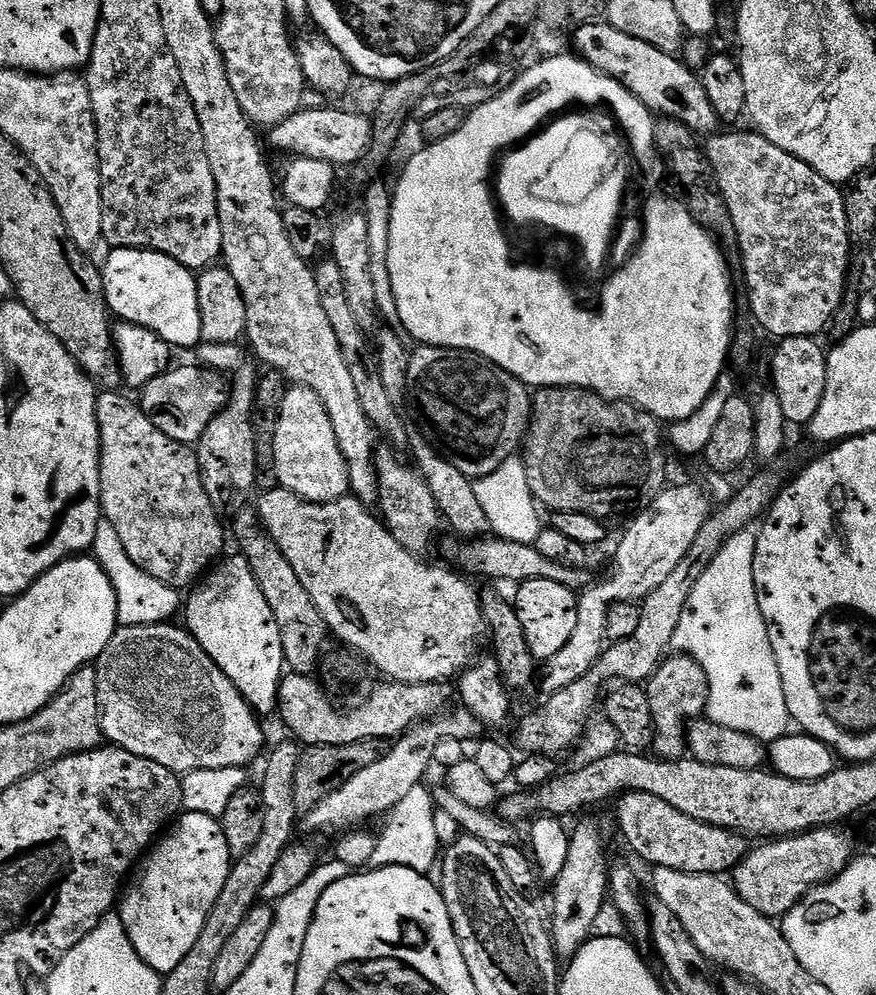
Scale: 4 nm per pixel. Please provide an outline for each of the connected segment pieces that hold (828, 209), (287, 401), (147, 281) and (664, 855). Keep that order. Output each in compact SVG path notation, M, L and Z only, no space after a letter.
M755 130L724 131L709 135L708 144L706 140L703 149L716 168L720 187L726 193L730 218L736 231L734 240L740 243L740 252L744 255L744 280L748 283L751 319L780 340L795 336L819 337L819 332L831 325L833 316L845 299L854 251L841 185L822 178L818 170L774 146L774 142Z
M289 387L280 401L278 415L276 433L270 436L277 485L315 504L334 502L349 495L346 458L320 396L309 388Z
M112 248L102 266L108 310L117 321L154 330L173 349L195 349L201 343L202 314L193 269L145 248Z
M625 792L619 797L618 803L616 820L620 823L620 832L625 842L646 863L656 868L718 876L731 873L750 851L750 844L747 844L749 841L741 833L698 822L690 818L690 814L682 814L682 810L674 810L674 806L662 802L662 798L654 798L654 794Z

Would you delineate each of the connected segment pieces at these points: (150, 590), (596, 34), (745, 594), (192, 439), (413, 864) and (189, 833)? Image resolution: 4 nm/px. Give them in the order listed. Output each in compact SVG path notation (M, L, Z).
M101 519L98 534L94 534L90 552L114 586L114 594L118 602L116 622L119 627L133 628L134 626L166 624L173 619L172 615L175 612L177 615L181 611L181 593L158 578L150 578L146 570L134 566L134 562L130 562L130 554L126 554L126 546L122 546L122 538L118 538L118 530L114 530L114 526L110 526L108 520Z
M607 22L583 24L581 28L575 29L574 36L575 55L604 76L614 78L626 86L626 90L630 90L653 114L680 120L697 134L712 134L721 127L721 118L710 102L703 79L679 55L658 50L650 46L650 42L642 42L639 38L630 38L630 34L614 30L614 26Z
M745 530L738 534L734 534L724 543L722 550L714 558L714 562L710 562L706 574L702 574L702 578L698 578L698 586L694 586L694 590L690 594L690 602L686 606L686 610L682 610L682 622L678 622L678 630L674 630L672 648L675 649L677 653L692 656L700 663L702 668L706 670L706 678L708 679L707 719L718 722L718 726L730 726L730 730L742 730L754 738L758 738L765 742L771 742L777 740L779 736L783 736L789 731L788 724L790 725L790 717L788 715L788 707L786 706L786 694L782 690L782 674L778 670L778 662L774 658L774 650L770 646L768 623L762 618L762 610L758 606L758 594L754 586L756 537L757 533L755 531Z
M173 366L154 378L142 390L144 413L152 419L154 426L170 438L192 446L202 438L206 426L228 404L230 384L218 371L207 367L179 368Z
M422 782L414 786L406 797L398 802L398 806L387 813L384 830L377 837L373 857L370 858L368 866L371 869L392 865L406 866L407 869L412 869L416 873L429 875L435 862L437 865L442 850L434 825L435 809L431 789Z
M184 812L143 857L119 901L118 915L134 950L138 950L138 954L156 972L167 974L182 962L182 958L186 958L186 954L190 954L190 946L198 942L198 934L202 934L202 926L206 926L206 918L214 902L218 902L222 886L226 886L233 863L234 857L228 848L226 834L220 829L219 819L197 812Z

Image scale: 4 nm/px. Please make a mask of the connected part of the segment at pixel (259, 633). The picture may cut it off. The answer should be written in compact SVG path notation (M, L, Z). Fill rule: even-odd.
M233 554L229 560L221 559L191 592L192 597L189 600L187 597L182 608L187 631L210 654L222 674L234 682L253 712L261 717L271 712L273 715L278 708L276 695L280 682L286 675L282 634L278 634L278 622L270 614L270 606L266 606L266 598L262 598L262 590L246 558Z

